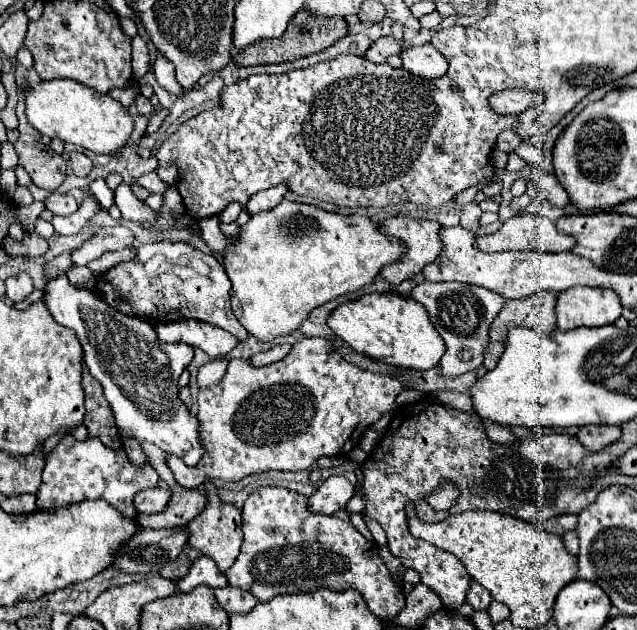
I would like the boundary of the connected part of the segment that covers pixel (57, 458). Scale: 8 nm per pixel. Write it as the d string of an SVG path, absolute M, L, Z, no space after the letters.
M65 435L59 445L47 455L43 481L37 491L37 509L53 511L55 507L65 507L73 503L83 503L87 499L103 499L111 507L115 507L123 517L137 517L137 509L133 505L135 493L157 487L159 475L151 465L143 465L143 469L135 469L123 451L109 449L99 439L87 437L85 441L75 441L73 435Z

